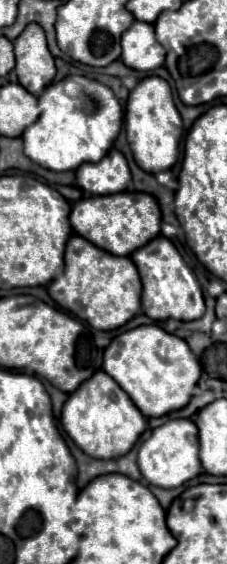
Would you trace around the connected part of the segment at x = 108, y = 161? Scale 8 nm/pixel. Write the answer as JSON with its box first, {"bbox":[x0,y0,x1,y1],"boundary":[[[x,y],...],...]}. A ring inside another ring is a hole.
{"bbox":[76,149,130,195],"boundary":[[[110,149],[98,163],[84,163],[76,169],[76,185],[92,195],[110,195],[128,189],[130,169],[118,149]]]}

